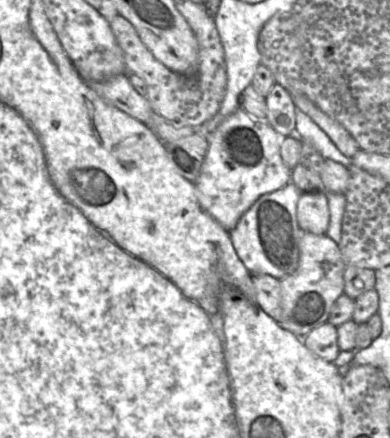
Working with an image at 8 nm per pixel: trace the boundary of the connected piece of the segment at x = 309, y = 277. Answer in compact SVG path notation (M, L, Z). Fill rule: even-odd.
M300 231L297 269L280 280L280 325L299 338L328 322L335 301L344 294L344 271L347 267L338 244L327 234L315 235Z

